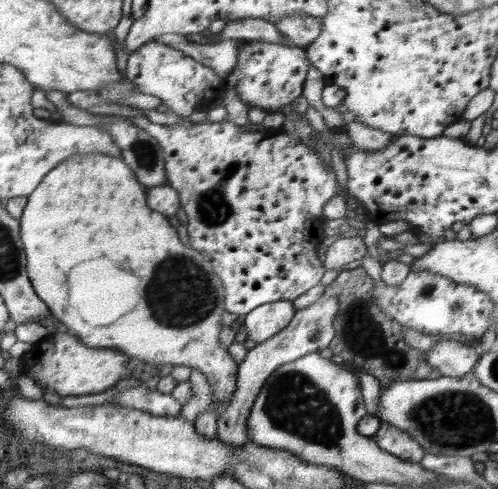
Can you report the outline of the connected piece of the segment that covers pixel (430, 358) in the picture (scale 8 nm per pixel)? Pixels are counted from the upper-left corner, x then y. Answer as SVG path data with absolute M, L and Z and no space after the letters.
M455 338L445 340L444 342L434 343L432 349L425 354L425 362L433 370L437 369L443 376L460 378L472 372L472 368L478 361L480 355L477 353L477 349L466 346L464 343L456 341Z

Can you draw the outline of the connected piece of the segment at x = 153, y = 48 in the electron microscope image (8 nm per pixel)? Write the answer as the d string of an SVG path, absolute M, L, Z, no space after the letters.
M154 39L146 41L140 49L130 53L126 62L125 78L134 82L142 94L158 96L162 109L180 118L187 118L196 111L204 111L206 106L214 104L228 90L226 78L218 77L212 67L199 63L180 49L154 42Z

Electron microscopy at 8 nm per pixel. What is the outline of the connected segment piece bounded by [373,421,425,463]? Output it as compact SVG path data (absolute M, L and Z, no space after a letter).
M388 421L380 423L380 428L373 437L382 450L402 460L419 463L425 455L420 443Z

